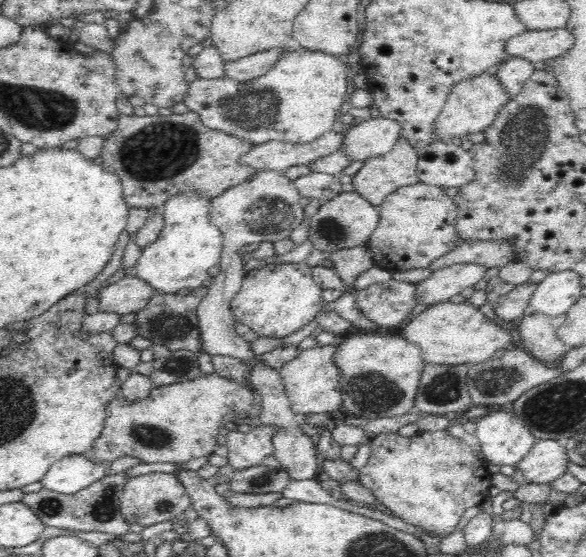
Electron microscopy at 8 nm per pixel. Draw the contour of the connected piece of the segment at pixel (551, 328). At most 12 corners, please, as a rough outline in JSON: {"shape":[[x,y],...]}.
{"shape":[[525,314],[517,343],[557,364],[568,350],[558,338],[566,314]]}

